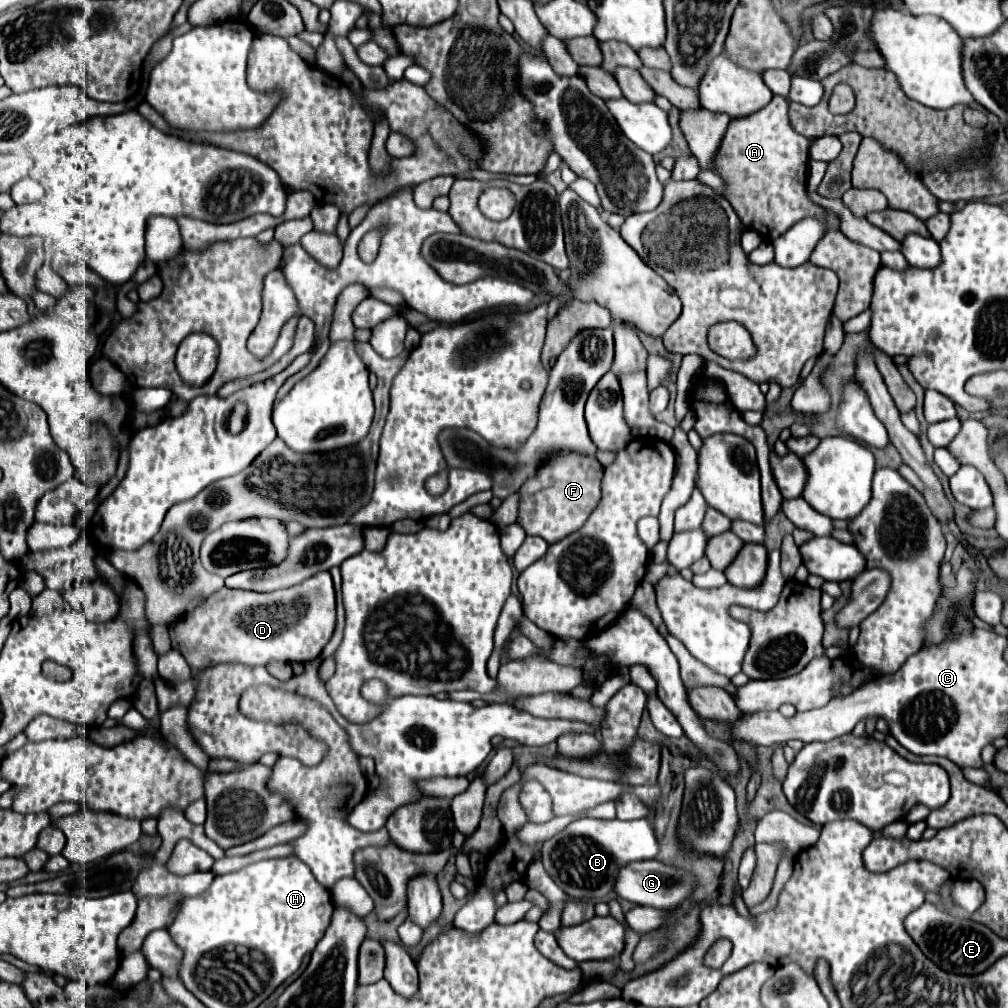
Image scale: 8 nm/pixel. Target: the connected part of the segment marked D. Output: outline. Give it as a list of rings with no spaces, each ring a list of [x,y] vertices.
[[[328,571],[272,593],[228,589],[210,595],[196,613],[170,625],[172,647],[178,649],[192,673],[218,663],[266,667],[270,661],[306,663],[316,659],[332,637],[336,625],[336,599]]]

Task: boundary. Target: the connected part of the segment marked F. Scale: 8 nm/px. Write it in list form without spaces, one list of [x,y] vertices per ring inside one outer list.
[[[560,453],[560,457],[552,457],[552,461],[520,489],[522,503],[518,523],[524,527],[526,535],[538,535],[546,543],[556,543],[578,531],[602,499],[602,473],[604,467],[594,457],[578,453]]]

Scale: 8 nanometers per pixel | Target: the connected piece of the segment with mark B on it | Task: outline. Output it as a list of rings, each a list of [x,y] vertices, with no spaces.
[[[576,819],[542,845],[542,865],[556,885],[572,899],[604,899],[614,891],[620,869],[632,861],[656,859],[658,837],[650,819]]]

